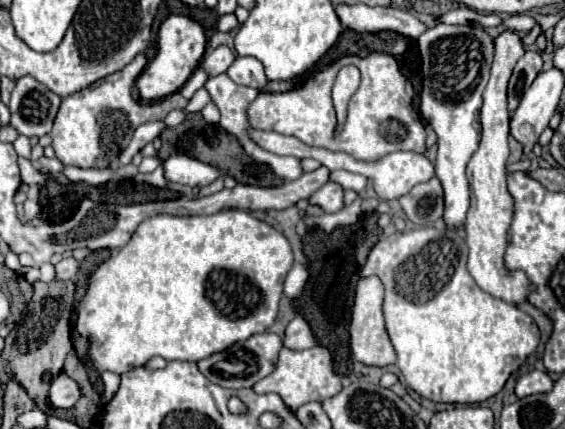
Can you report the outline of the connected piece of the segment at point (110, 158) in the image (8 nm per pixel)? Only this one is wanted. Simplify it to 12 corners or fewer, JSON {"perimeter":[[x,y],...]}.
{"perimeter":[[123,70],[61,100],[51,146],[65,166],[107,168],[137,126],[165,120],[181,92],[144,104]]}

